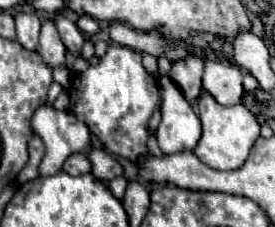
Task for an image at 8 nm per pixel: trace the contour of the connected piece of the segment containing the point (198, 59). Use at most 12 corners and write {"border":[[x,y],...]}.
{"border":[[191,54],[171,64],[169,78],[191,100],[201,94],[205,58]]}

